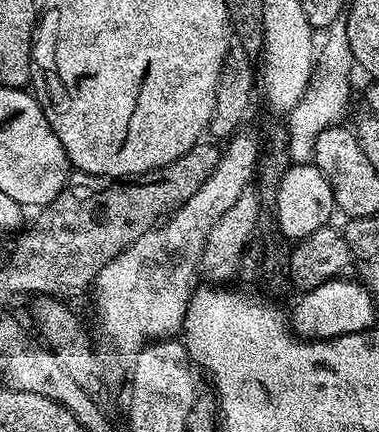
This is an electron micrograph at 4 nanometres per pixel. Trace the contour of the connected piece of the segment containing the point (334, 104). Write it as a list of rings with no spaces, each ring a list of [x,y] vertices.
[[[339,17],[325,29],[324,44],[319,47],[315,57],[313,72],[309,84],[300,102],[287,113],[286,122],[289,126],[290,159],[294,164],[311,163],[314,158],[316,140],[328,127],[335,127],[341,120],[342,112],[350,106],[352,82],[350,77],[356,73],[357,64],[351,47],[348,46],[347,22]]]

